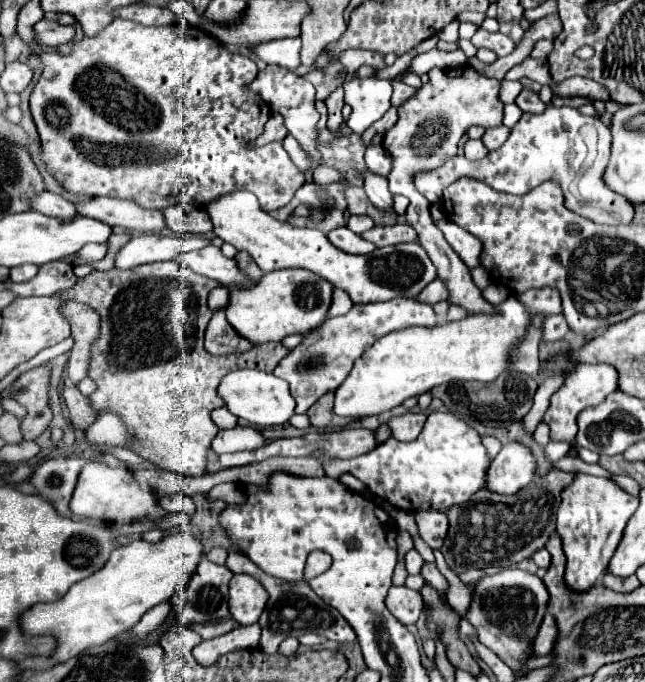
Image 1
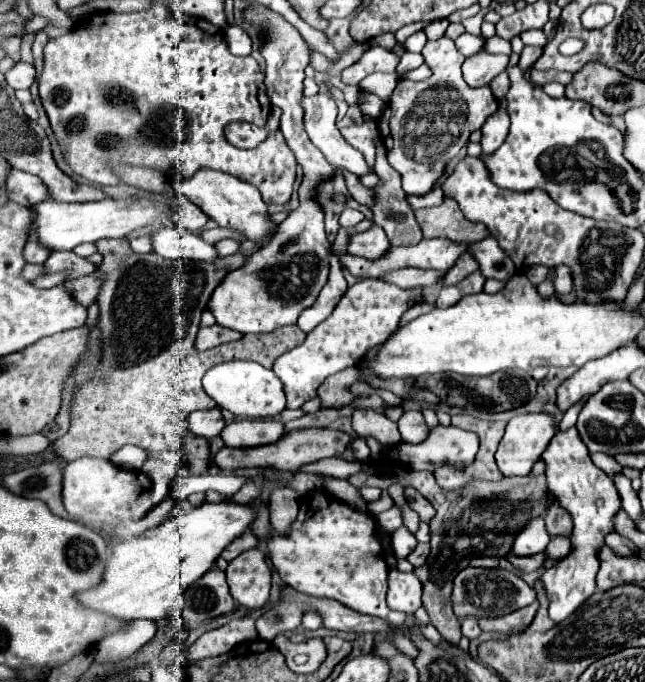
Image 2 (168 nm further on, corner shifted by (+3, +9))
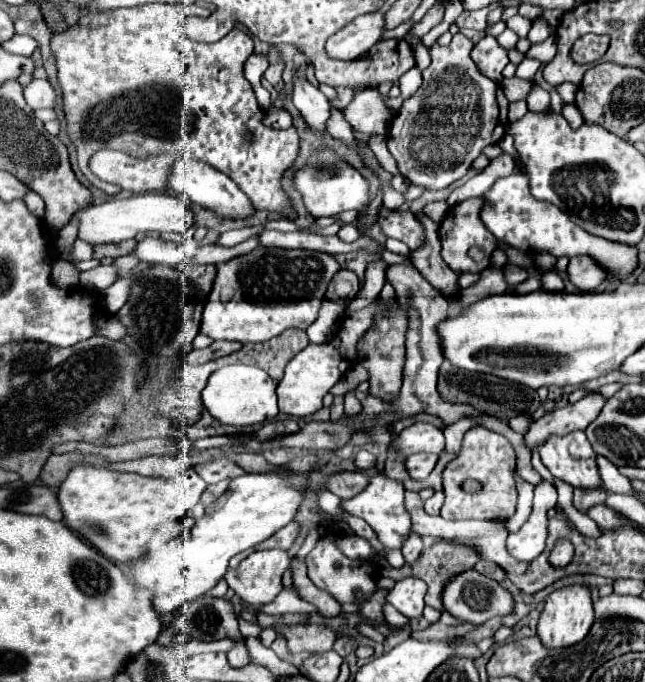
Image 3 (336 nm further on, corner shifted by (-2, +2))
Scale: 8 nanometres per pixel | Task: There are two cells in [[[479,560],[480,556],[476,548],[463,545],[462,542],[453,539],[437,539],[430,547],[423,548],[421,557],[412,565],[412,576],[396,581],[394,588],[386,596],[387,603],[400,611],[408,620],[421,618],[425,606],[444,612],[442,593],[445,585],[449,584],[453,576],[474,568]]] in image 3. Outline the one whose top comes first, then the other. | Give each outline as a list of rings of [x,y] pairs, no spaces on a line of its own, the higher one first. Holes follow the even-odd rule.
[[[437,539],[430,547],[423,548],[421,557],[412,565],[411,577],[418,577],[418,579],[426,582],[427,593],[425,595],[425,606],[434,607],[434,610],[444,612],[442,593],[445,585],[449,584],[453,576],[474,568],[479,560],[480,556],[476,548],[463,545],[462,542],[453,539]]]
[[[406,577],[396,581],[394,588],[386,596],[387,603],[406,616],[408,620],[421,618],[425,609],[426,582],[418,577]]]

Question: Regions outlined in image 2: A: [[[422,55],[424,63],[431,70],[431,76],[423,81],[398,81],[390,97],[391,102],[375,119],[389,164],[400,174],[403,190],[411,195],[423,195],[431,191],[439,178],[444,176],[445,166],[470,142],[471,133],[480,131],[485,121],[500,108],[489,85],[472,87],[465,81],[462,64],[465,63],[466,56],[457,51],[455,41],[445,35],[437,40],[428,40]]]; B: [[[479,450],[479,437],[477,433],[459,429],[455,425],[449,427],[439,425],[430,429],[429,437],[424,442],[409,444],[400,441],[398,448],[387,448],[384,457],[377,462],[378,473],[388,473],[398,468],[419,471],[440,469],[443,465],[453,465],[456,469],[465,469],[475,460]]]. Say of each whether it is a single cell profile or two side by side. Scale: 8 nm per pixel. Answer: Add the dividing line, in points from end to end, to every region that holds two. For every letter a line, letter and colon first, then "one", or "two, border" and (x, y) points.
A: one
B: one

